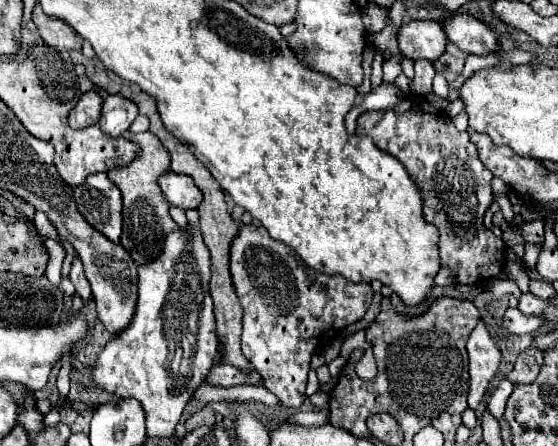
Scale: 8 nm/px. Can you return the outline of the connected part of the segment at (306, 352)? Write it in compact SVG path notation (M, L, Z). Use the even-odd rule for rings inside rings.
M255 224L243 226L231 242L231 276L245 312L241 336L245 358L285 408L301 408L311 356L337 332L365 316L373 298L371 286L309 270L289 246L273 240L263 226Z

